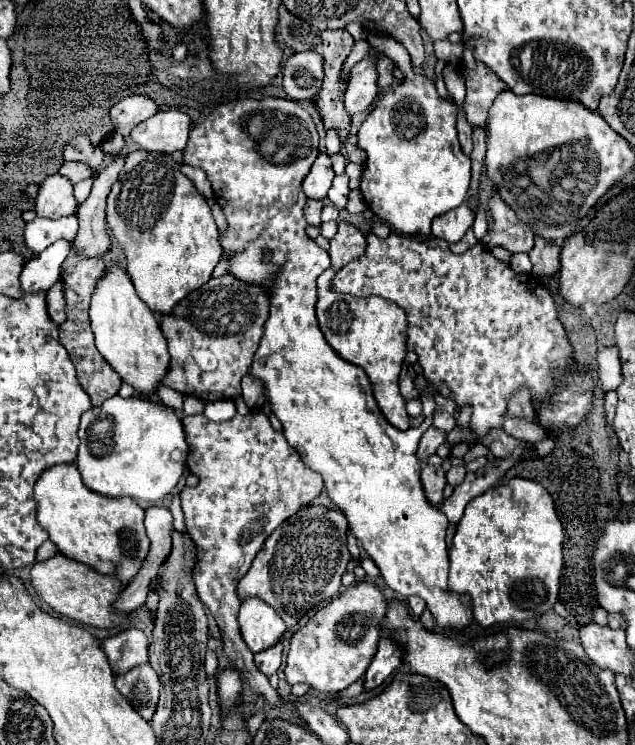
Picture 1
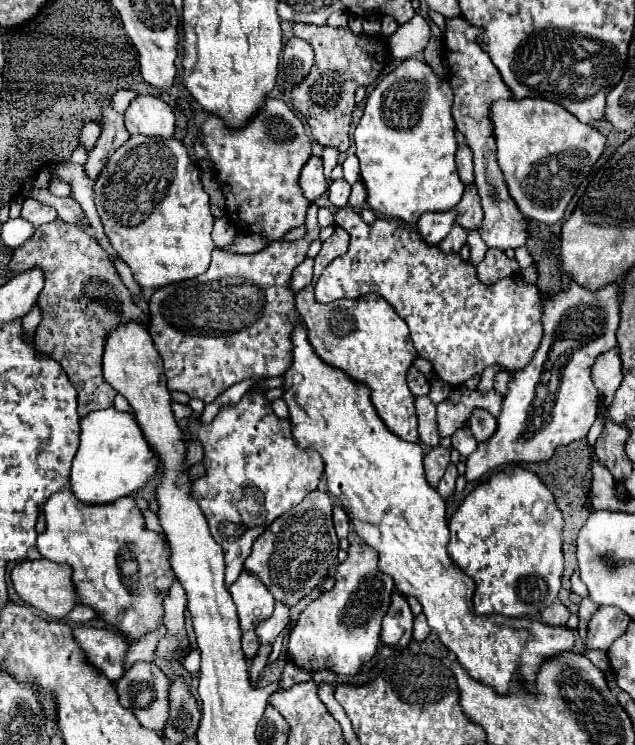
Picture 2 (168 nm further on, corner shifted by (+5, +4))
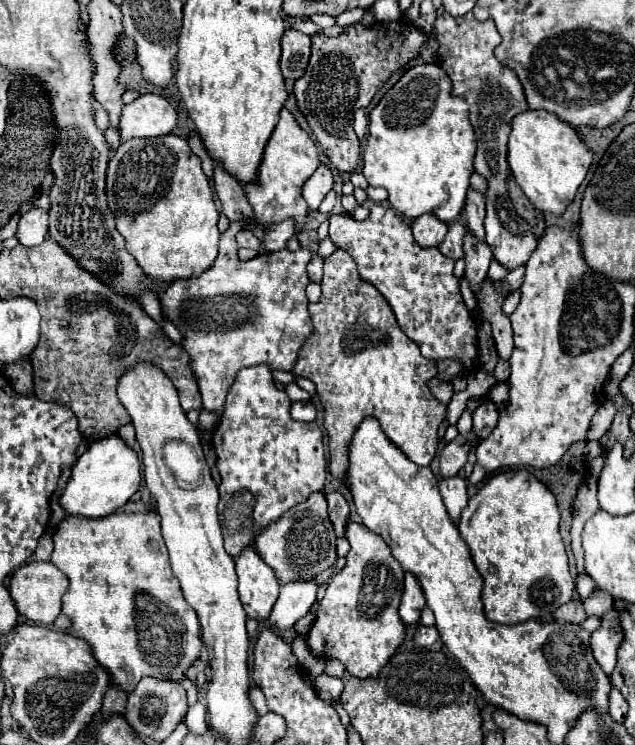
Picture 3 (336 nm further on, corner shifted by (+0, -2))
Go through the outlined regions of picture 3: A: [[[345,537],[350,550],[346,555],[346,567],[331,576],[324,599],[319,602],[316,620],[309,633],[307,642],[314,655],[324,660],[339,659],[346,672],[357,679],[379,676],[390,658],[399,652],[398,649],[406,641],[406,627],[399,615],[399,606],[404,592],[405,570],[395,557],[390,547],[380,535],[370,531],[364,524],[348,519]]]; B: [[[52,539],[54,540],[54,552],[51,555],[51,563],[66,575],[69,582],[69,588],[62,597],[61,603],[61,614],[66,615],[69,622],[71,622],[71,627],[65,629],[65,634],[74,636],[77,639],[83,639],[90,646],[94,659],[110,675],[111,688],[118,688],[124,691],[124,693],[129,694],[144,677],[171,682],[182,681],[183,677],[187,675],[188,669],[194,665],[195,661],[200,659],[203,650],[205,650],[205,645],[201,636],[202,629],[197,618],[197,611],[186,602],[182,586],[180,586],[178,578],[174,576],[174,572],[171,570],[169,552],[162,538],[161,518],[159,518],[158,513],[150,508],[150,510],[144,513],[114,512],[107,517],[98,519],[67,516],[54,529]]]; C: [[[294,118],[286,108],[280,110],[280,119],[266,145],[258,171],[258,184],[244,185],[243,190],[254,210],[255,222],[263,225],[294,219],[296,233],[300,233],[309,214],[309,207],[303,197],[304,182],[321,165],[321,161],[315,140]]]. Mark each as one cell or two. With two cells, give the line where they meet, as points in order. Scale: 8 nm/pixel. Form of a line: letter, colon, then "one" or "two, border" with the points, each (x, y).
A: one
B: one
C: one

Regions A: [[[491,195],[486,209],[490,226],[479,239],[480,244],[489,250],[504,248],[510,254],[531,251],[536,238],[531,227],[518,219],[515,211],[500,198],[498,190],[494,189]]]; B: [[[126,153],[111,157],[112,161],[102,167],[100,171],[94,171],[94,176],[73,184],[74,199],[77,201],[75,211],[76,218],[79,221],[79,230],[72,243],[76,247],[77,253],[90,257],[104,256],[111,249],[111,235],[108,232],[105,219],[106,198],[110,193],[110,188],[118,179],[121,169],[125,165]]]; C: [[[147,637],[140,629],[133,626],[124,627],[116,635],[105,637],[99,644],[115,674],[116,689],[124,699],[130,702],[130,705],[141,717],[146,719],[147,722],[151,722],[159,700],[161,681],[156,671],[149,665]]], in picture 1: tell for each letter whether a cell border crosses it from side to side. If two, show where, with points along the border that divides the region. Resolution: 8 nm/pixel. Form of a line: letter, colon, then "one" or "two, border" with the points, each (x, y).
A: one
B: two, border (92, 177), (91, 189), (86, 198), (77, 204)
C: two, border (148, 662), (137, 664), (126, 672), (115, 676)

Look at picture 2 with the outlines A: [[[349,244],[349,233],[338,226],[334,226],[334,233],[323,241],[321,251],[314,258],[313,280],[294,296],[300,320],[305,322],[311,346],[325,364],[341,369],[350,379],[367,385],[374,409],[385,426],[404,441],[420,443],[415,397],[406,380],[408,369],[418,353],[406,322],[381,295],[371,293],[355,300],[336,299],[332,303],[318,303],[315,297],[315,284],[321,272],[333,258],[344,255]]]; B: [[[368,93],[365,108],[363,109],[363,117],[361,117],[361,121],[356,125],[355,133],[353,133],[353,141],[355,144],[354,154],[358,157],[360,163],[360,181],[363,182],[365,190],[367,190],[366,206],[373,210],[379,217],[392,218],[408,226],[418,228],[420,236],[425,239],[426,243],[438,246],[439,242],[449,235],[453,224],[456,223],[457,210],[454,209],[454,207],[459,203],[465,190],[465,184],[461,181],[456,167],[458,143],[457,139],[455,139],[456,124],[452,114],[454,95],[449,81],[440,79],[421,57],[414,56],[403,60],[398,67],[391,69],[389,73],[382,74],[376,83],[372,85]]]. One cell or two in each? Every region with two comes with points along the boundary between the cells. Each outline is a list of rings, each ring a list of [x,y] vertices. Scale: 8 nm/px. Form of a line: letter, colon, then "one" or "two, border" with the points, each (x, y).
A: one
B: two, border (453, 209), (425, 212), (416, 222), (416, 226)

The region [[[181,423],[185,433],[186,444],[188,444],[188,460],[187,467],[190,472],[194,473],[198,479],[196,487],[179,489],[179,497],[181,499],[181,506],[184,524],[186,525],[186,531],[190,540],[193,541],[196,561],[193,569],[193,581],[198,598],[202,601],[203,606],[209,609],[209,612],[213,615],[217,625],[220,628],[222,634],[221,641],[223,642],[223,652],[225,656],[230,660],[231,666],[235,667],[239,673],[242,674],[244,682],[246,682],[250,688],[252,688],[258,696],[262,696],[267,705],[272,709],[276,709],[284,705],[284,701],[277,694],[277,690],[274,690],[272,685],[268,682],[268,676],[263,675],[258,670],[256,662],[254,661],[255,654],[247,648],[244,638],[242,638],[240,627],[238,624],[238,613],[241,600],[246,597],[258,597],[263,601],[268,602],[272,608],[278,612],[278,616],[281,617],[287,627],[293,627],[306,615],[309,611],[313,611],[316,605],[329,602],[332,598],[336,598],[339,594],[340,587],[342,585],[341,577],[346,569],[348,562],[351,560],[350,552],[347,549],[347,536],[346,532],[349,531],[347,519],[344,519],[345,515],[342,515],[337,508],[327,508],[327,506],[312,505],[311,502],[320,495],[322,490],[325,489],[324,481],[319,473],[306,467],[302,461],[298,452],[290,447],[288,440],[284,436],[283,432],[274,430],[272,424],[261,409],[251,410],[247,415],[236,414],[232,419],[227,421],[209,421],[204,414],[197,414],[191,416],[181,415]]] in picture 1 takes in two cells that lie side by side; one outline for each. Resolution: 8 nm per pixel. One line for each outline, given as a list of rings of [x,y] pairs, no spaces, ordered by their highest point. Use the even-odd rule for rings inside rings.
[[[261,409],[251,410],[247,415],[236,414],[227,421],[209,421],[204,414],[191,416],[181,415],[181,423],[188,444],[187,467],[198,479],[196,487],[179,489],[179,497],[184,524],[190,540],[193,541],[196,561],[193,569],[193,581],[198,598],[203,606],[209,609],[222,634],[223,652],[230,660],[231,666],[242,674],[244,682],[258,696],[262,696],[267,705],[276,709],[284,701],[268,682],[268,676],[258,670],[254,661],[255,654],[247,648],[238,624],[238,613],[241,600],[237,585],[246,575],[262,545],[281,523],[298,513],[302,506],[311,504],[312,500],[325,489],[319,473],[306,467],[298,452],[290,447],[283,432],[274,430],[272,424]]]
[[[302,506],[267,537],[246,575],[237,585],[240,600],[258,597],[278,612],[287,627],[293,627],[316,605],[336,598],[342,585],[341,577],[351,560],[347,549],[347,519],[337,508]]]

